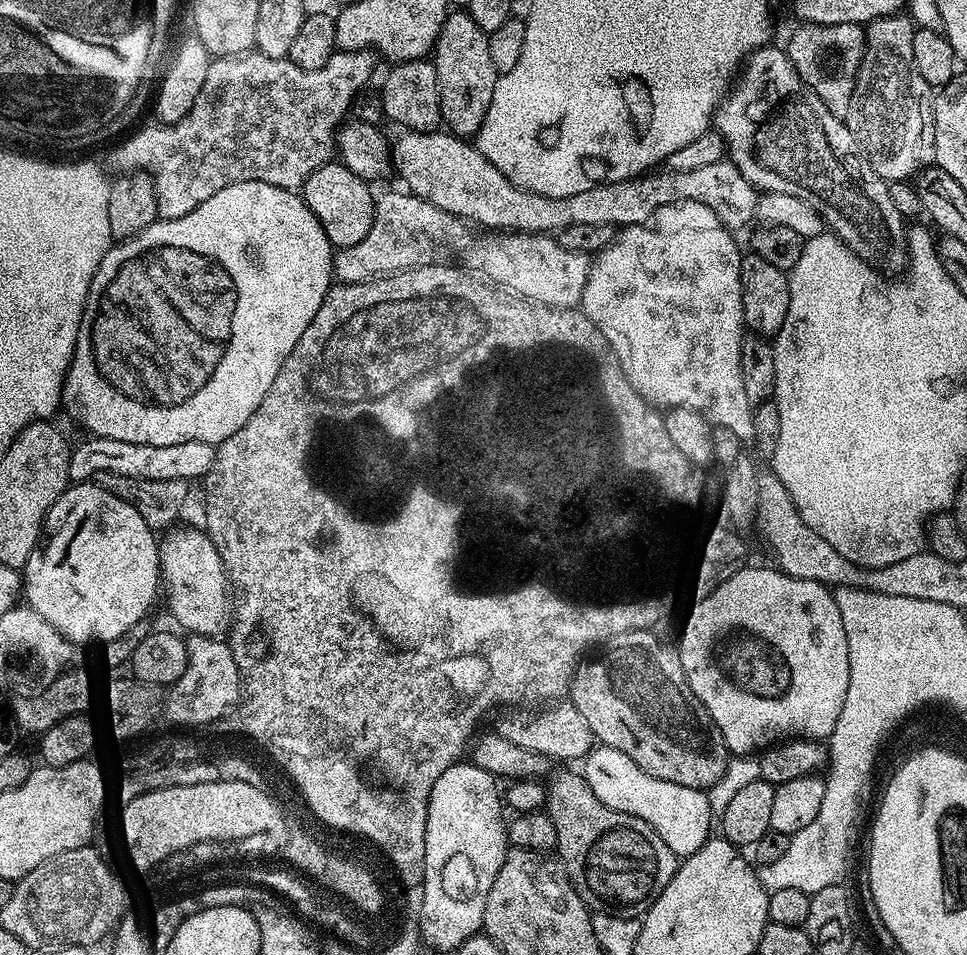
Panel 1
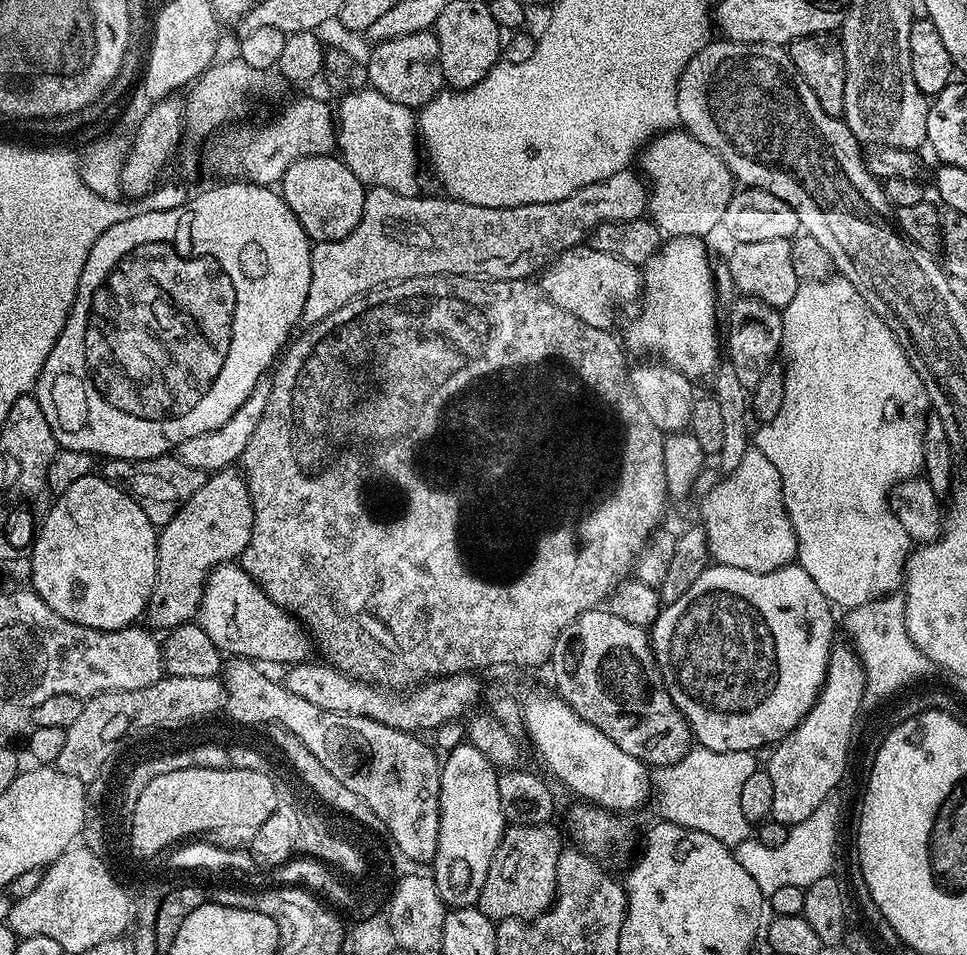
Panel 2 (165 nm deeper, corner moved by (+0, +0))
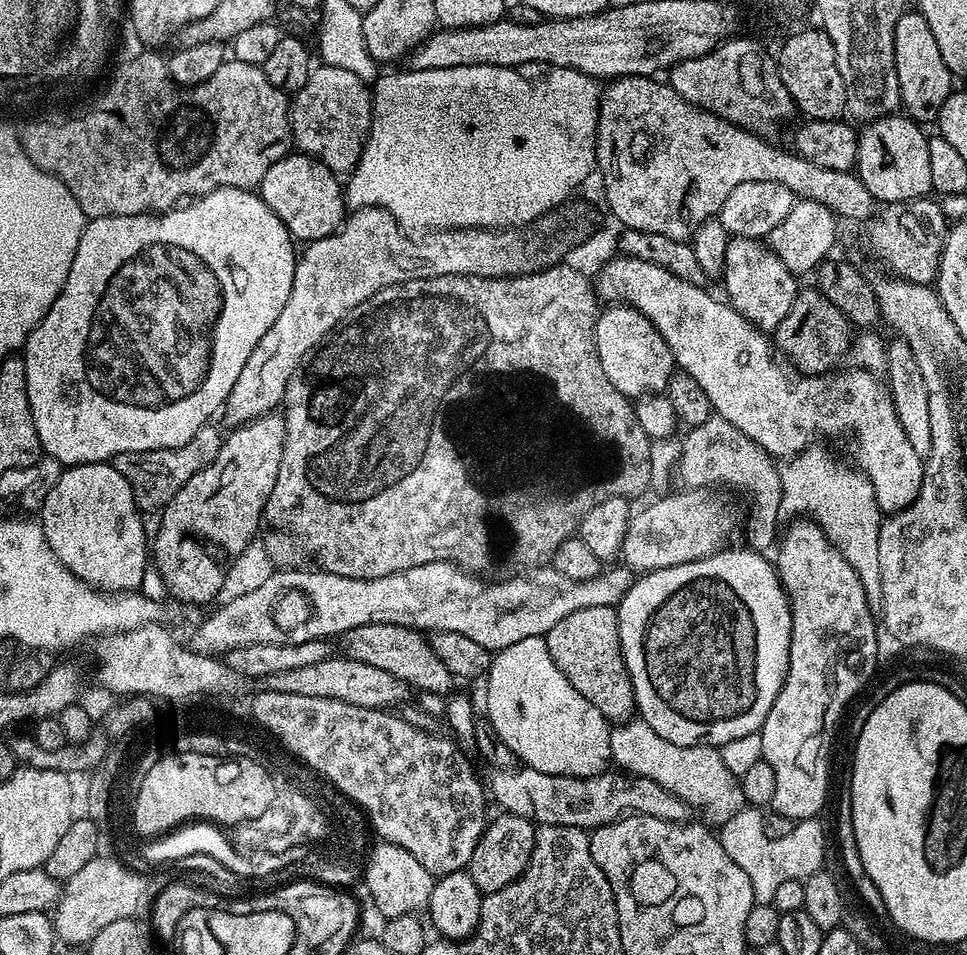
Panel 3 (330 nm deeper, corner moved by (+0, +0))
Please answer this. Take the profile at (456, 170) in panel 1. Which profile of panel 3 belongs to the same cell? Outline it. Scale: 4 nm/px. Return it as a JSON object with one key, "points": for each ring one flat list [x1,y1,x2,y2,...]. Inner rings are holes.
{"points":[[328,64,325,68,313,67,310,78,302,90,298,90,290,100,290,119,292,122,292,138,295,147,306,156,316,159,337,174,351,173,360,161,364,149,364,141,368,139,370,122,372,121,372,92,348,68,339,68,336,64]]}

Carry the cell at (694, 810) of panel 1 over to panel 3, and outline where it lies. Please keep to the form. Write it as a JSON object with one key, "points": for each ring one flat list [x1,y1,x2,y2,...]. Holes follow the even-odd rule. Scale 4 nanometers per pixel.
{"points":[[545,637,522,638,514,646,501,648,492,657,486,683,486,717,521,765,542,770,542,774,574,778,590,778,609,771,612,759,609,721,554,666]]}

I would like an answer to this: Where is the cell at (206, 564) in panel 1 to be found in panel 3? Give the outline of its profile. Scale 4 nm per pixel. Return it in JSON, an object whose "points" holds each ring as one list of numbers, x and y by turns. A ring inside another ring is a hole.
{"points":[[367,624,344,633,342,643,343,655,349,660,366,662,366,666,386,670,386,674,394,674,403,684,408,685,409,689,433,692,443,697,453,691,454,677,450,670,446,670,446,666,442,666,438,654,434,654,431,639,414,628,397,624]]}

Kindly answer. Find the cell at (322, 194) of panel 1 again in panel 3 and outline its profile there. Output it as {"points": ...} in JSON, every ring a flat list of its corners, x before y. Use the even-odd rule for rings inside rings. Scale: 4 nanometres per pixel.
{"points":[[299,150,274,162,274,166,270,166,270,170,266,170,266,174,259,182,258,194,266,202,266,206,270,206,270,210,274,210,274,214,278,214,278,218,284,223,286,230,296,242,301,242,300,240,311,242,333,236,340,230,340,225,346,219,346,192,342,187,341,177,337,173,331,172,315,156,306,156]]}

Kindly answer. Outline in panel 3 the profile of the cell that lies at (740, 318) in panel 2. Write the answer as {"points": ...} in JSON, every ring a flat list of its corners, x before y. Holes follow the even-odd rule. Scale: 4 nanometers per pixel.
{"points":[[734,236,729,239,726,246,723,284,725,292,723,295,726,297,727,303,731,304,742,318,765,334,771,333,782,322,782,318,786,318,786,314,790,314,790,306,794,306,794,298,798,291,797,276,790,270,786,270,786,266,782,266,782,260,773,254,771,248,765,246,760,240,751,240,746,236]]}

